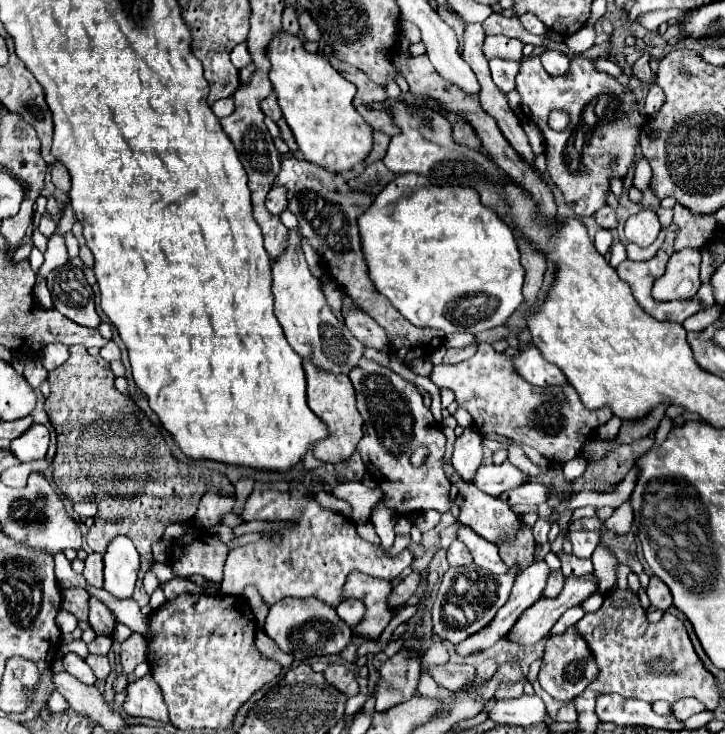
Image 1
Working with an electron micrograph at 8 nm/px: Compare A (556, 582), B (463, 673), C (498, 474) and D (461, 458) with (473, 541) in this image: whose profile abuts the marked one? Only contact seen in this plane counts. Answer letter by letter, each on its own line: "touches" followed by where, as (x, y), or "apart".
A: apart
B: apart
C: apart
D: apart

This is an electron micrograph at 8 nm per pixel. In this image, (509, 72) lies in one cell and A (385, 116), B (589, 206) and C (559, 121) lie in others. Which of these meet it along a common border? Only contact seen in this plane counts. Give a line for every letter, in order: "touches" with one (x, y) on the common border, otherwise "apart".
A: apart
B: touches (516, 74)
C: apart

